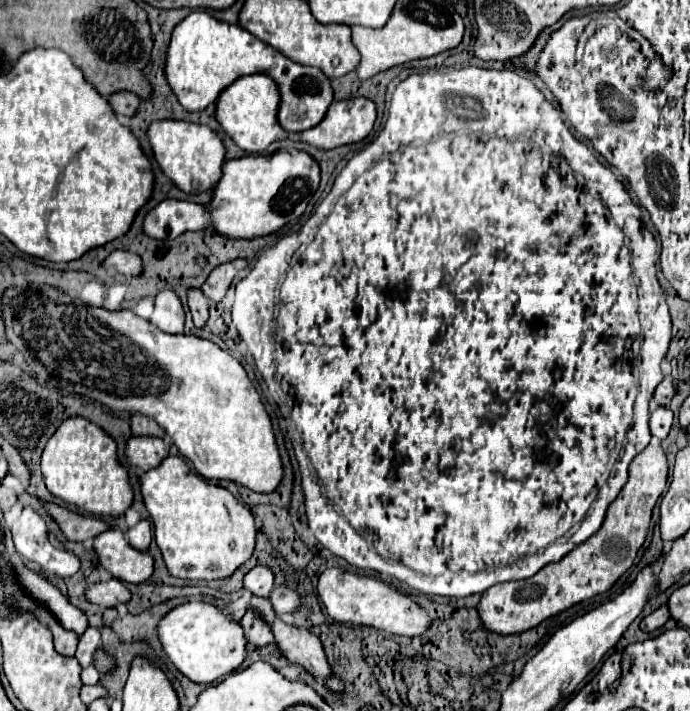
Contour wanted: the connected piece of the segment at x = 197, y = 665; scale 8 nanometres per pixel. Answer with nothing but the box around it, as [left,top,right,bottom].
[158,603,246,685]

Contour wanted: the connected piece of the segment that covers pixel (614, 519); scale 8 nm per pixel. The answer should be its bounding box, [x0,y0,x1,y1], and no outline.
[478,445,668,635]

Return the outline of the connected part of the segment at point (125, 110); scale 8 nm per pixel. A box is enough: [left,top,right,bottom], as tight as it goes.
[108,91,140,117]

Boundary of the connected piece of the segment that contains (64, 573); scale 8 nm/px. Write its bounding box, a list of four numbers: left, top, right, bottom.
[12,507,80,579]

